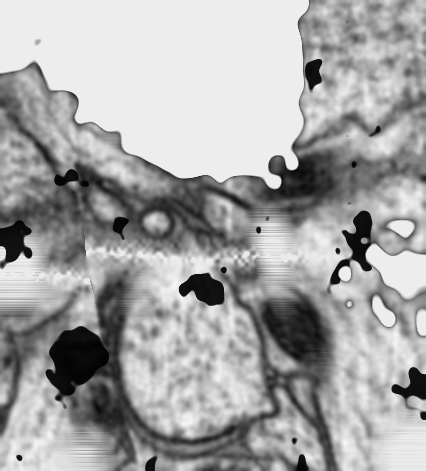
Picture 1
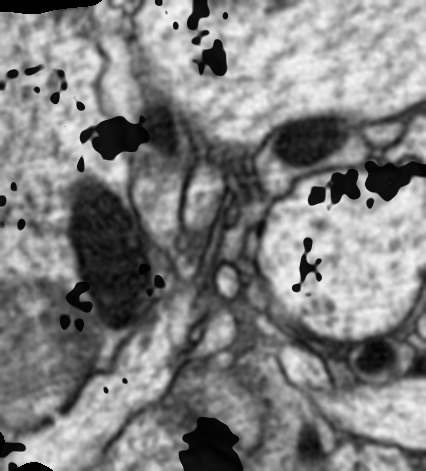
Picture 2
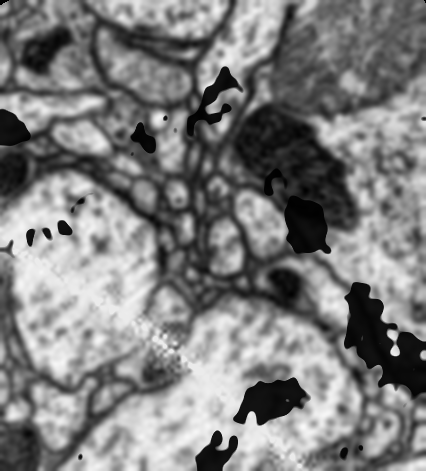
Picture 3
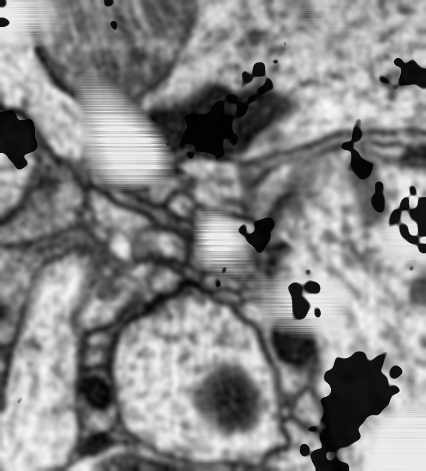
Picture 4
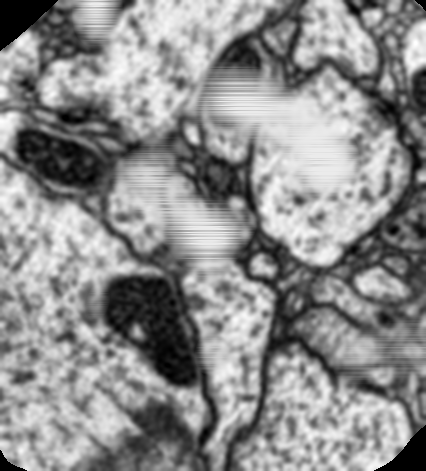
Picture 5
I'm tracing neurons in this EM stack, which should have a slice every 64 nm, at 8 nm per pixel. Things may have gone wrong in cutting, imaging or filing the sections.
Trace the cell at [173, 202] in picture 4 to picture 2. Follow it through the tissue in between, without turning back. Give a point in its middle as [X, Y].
[188, 263]

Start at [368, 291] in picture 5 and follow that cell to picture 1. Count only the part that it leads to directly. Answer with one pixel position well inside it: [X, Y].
[90, 321]

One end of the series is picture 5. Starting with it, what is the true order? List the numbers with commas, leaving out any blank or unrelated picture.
5, 1, 2, 3, 4

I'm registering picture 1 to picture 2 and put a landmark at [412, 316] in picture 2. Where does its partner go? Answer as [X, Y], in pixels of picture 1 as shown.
[138, 427]

